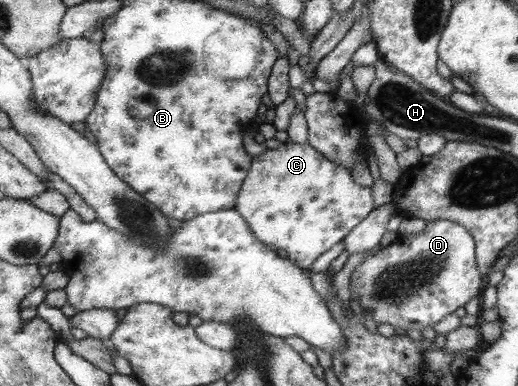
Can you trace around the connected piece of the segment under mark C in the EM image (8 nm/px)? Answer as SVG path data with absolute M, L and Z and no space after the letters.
M290 139L282 142L280 147L276 149L266 149L260 155L252 157L251 172L247 173L246 179L243 181L243 185L240 187L239 196L235 199L234 209L251 227L251 231L255 233L255 236L267 244L271 249L284 250L288 260L291 260L295 265L299 265L301 269L308 270L310 264L320 256L323 252L326 252L334 244L338 244L343 238L356 226L362 219L366 219L367 215L373 210L373 200L371 187L363 187L358 184L354 184L350 176L350 170L343 166L336 165L334 161L328 160L320 152L316 152L316 149L312 148L310 144L305 142L304 144L294 144Z

